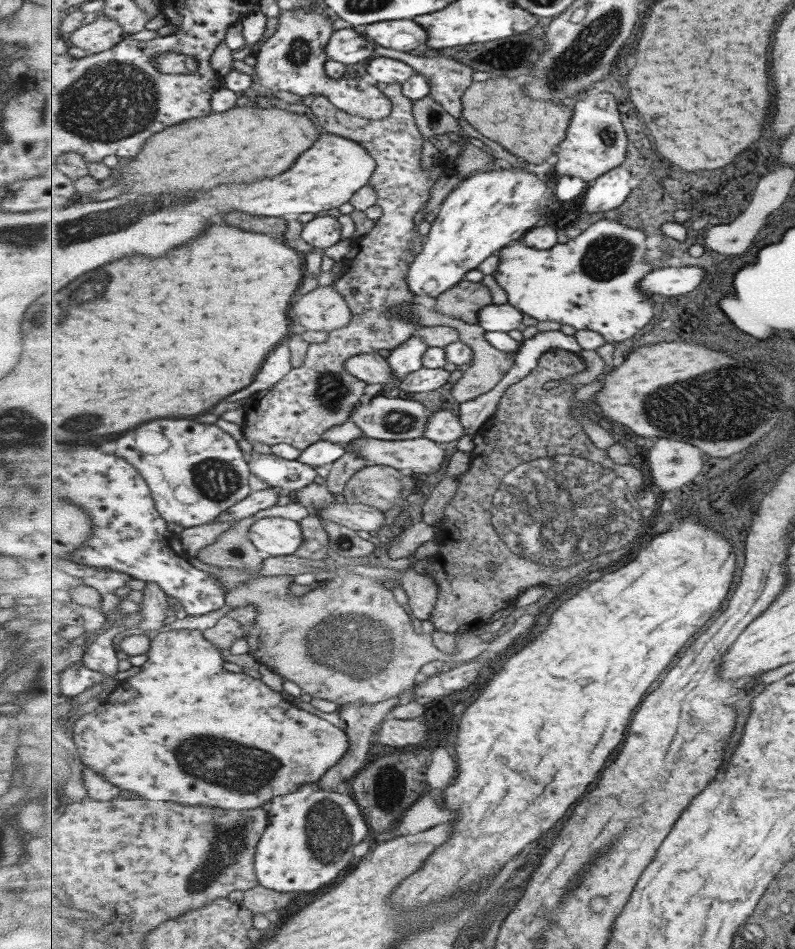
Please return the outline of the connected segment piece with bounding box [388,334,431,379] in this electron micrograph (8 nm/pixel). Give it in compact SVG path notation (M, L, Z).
M414 334L403 345L390 351L388 361L391 362L392 372L398 378L405 378L412 372L421 370L423 366L423 355L429 346L424 338Z

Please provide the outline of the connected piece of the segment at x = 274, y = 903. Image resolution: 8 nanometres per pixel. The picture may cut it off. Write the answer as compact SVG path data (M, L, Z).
M259 884L244 892L241 904L254 913L267 914L273 910L285 910L296 896L297 893L277 892Z

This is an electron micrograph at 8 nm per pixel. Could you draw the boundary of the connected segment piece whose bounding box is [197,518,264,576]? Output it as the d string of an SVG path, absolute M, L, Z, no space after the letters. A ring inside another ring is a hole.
M253 518L240 520L234 527L223 532L217 542L202 548L198 558L216 567L245 569L254 576L260 571L264 559L248 537Z

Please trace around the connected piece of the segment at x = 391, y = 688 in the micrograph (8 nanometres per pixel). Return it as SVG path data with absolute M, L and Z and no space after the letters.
M351 573L344 577L335 577L330 581L326 581L324 586L316 587L312 591L299 597L293 596L289 593L289 586L291 586L291 584L293 584L293 575L259 576L252 578L252 580L249 580L239 588L229 591L226 598L226 604L229 607L237 608L239 606L247 606L247 604L253 604L256 606L256 611L258 613L255 616L254 625L248 632L244 632L241 630L241 624L226 617L226 615L222 615L213 627L203 630L203 636L205 636L209 642L213 642L213 645L219 646L221 651L229 649L230 646L235 644L236 640L239 640L239 638L244 638L249 647L248 653L254 657L261 667L275 670L281 677L294 682L302 692L311 697L325 699L327 701L335 702L338 705L346 705L352 702L375 704L385 700L393 700L393 698L401 698L401 696L405 696L407 692L411 692L411 688L413 688L415 682L417 682L420 670L425 670L425 664L429 664L429 662L435 660L453 663L463 662L465 664L470 663L471 661L476 661L487 653L486 644L481 642L481 638L472 632L467 633L467 638L461 638L461 640L456 638L457 654L445 654L445 652L441 652L441 650L439 650L434 644L432 638L432 634L436 630L435 627L432 626L431 628L424 630L424 632L417 630L417 626L413 626L413 609L409 608L407 605L399 604L399 602L395 600L395 596L393 596L391 589L384 584L378 583L375 579Z

